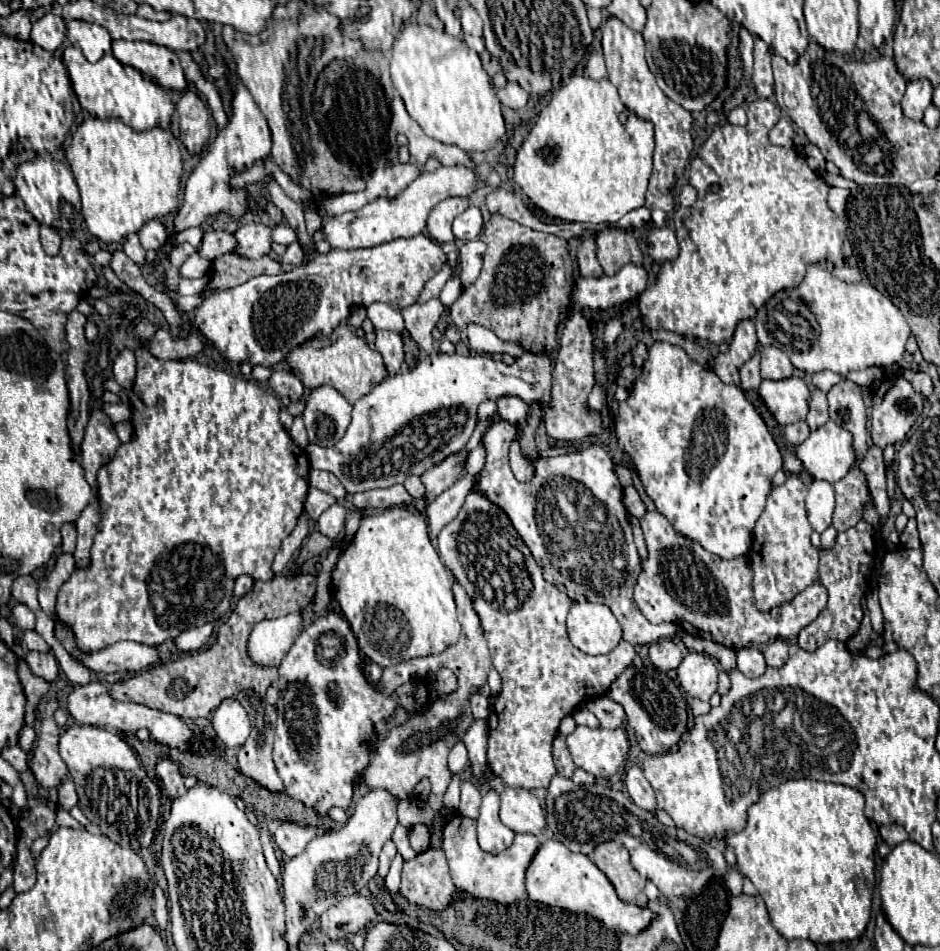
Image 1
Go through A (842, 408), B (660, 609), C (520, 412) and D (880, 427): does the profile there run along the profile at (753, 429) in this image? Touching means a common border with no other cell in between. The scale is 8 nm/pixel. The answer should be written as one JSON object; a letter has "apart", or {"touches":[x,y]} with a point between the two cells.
{"A":"apart","B":{"touches":[695,539]},"C":"apart","D":"apart"}

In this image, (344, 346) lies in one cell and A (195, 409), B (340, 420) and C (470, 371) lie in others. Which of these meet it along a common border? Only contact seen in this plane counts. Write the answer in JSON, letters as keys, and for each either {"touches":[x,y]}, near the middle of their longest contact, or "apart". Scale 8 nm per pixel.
{"A":"apart","B":{"touches":[334,389]},"C":{"touches":[369,391]}}

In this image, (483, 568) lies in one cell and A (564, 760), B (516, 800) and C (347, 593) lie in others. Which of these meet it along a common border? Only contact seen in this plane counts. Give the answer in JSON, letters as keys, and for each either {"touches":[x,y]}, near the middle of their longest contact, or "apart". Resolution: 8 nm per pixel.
{"A":{"touches":[552,754]},"B":{"touches":[509,785]},"C":{"touches":[446,567]}}

